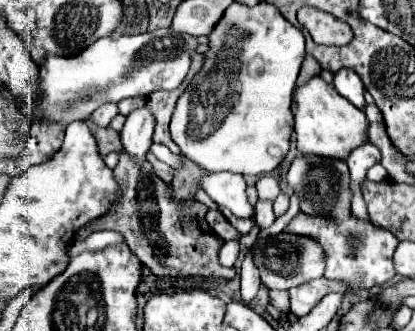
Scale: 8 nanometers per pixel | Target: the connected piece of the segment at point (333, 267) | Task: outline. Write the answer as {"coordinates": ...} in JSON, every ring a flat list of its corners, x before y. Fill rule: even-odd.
{"coordinates":[[298,213,288,225,286,233,310,237,320,243,320,247,326,253,326,279,342,279,356,283,356,277,360,277,360,289,370,289,376,285,386,285,396,275,392,255,398,247,398,241,392,233,386,229,374,227,372,223,362,223,354,217,344,221,344,225,328,225,328,221,320,221,320,217,304,217,304,213]]}

